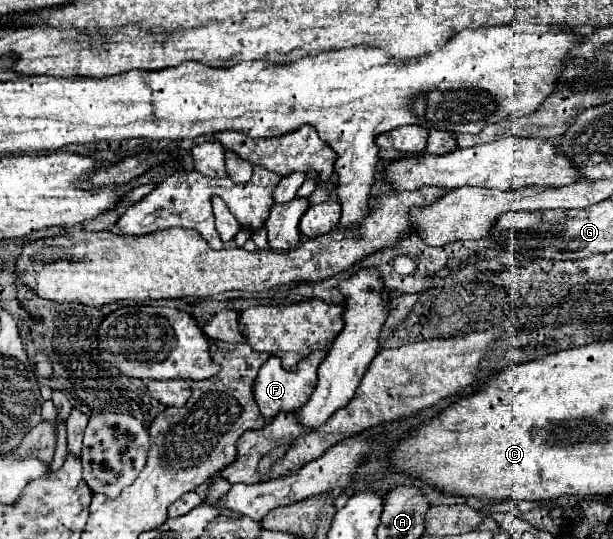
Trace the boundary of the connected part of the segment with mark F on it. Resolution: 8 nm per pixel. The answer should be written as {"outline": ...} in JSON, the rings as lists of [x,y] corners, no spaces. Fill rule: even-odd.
{"outline":[[[328,349],[310,353],[306,359],[300,361],[296,371],[286,371],[282,367],[282,363],[278,361],[278,357],[274,357],[274,355],[260,367],[252,389],[254,389],[254,401],[256,401],[262,417],[266,417],[270,421],[276,413],[280,413],[280,411],[296,411],[310,399],[310,393],[314,391],[314,385],[316,385],[316,369],[322,363],[326,351]]]}

